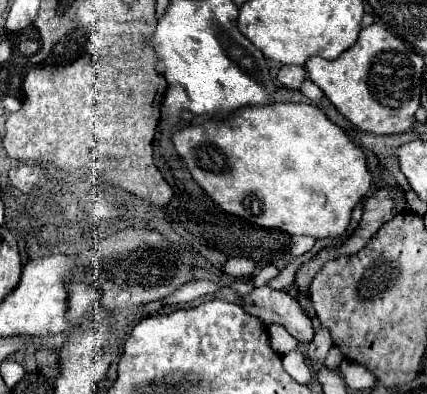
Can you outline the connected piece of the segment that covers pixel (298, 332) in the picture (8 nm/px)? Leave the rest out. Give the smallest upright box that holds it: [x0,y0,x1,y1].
[241,286,313,344]

